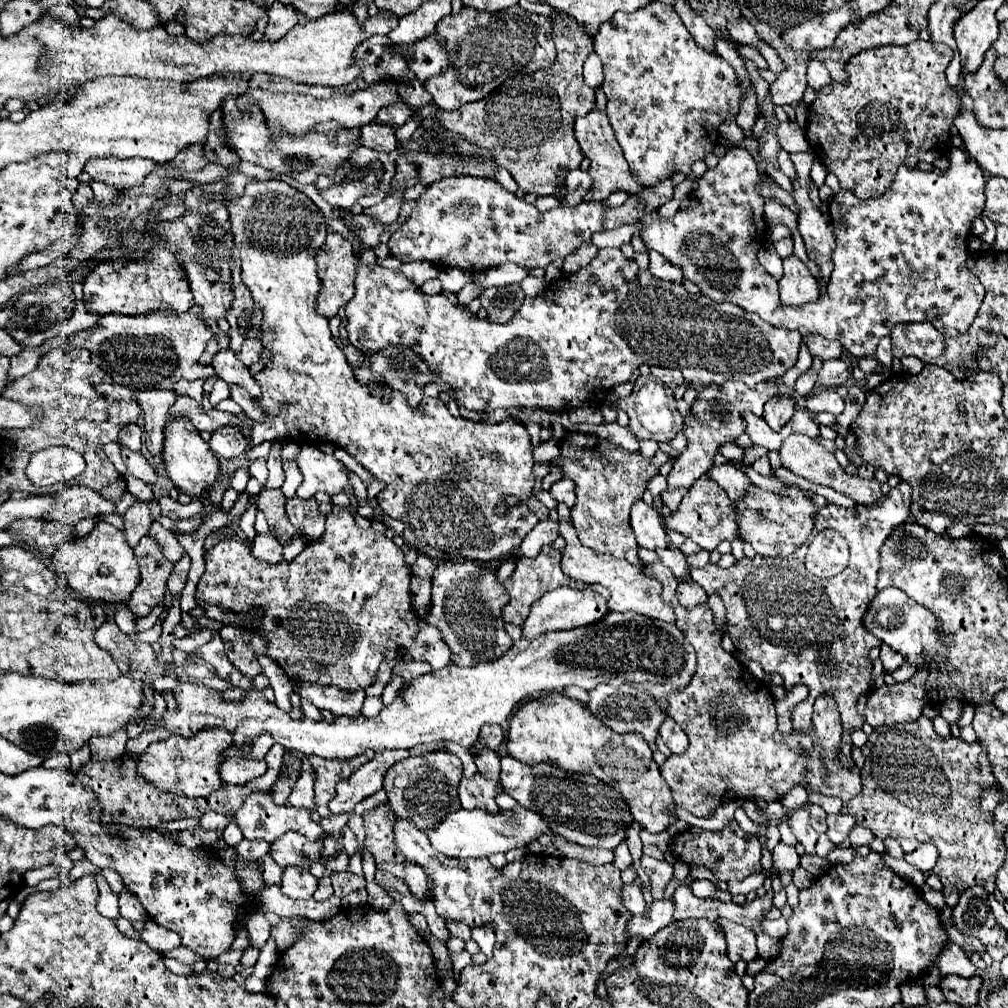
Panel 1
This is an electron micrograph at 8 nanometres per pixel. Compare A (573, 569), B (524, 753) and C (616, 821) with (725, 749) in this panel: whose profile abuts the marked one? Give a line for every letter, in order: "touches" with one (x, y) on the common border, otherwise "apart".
A: touches (675, 613)
B: touches (667, 785)
C: apart

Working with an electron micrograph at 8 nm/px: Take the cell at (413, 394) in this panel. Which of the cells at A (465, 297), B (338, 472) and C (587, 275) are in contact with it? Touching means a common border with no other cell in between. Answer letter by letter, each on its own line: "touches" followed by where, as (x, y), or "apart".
A: apart
B: apart
C: touches (413, 351)

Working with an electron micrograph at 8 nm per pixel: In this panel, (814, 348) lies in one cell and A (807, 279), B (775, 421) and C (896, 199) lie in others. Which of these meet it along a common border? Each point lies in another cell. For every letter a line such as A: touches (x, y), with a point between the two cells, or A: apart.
A: apart
B: apart
C: touches (828, 338)

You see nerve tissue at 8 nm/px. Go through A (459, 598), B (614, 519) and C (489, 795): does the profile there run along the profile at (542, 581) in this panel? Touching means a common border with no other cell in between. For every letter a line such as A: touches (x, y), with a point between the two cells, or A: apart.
A: touches (508, 601)
B: apart
C: apart

